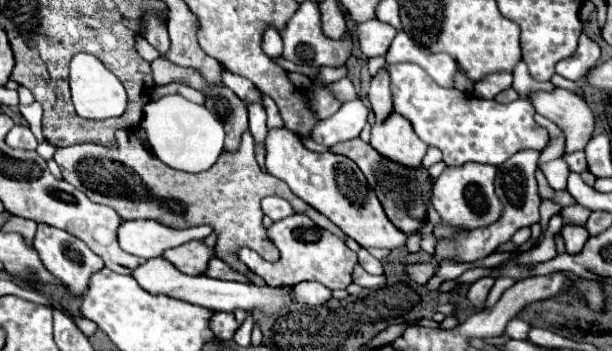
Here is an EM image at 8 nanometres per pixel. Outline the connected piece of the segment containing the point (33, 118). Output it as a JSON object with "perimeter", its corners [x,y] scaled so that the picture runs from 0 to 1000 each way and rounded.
{"perimeter":[[[57,288],[49,299],[31,299],[31,313],[38,336],[44,345],[46,359],[56,379],[62,407],[69,407],[74,393],[69,382],[69,328],[70,311],[65,293]]]}

